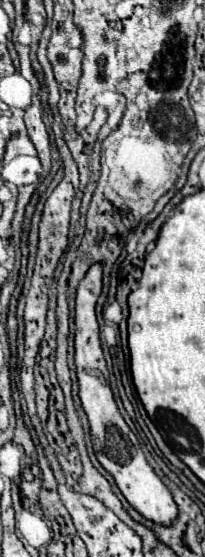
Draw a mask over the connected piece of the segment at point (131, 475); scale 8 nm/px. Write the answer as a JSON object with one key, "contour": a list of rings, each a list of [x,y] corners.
{"contour":[[[94,263],[76,291],[76,333],[74,333],[74,349],[76,349],[74,363],[78,371],[78,383],[80,383],[80,401],[90,421],[92,445],[96,449],[98,461],[108,473],[114,475],[128,503],[146,519],[152,519],[162,525],[170,525],[178,515],[178,507],[172,499],[172,493],[162,483],[162,479],[154,473],[154,469],[148,465],[138,445],[138,439],[132,433],[132,429],[126,425],[126,421],[122,419],[116,407],[112,389],[110,389],[110,377],[108,377],[108,367],[104,361],[102,347],[100,347],[98,319],[96,319],[96,301],[100,293],[102,293],[102,263]]]}

